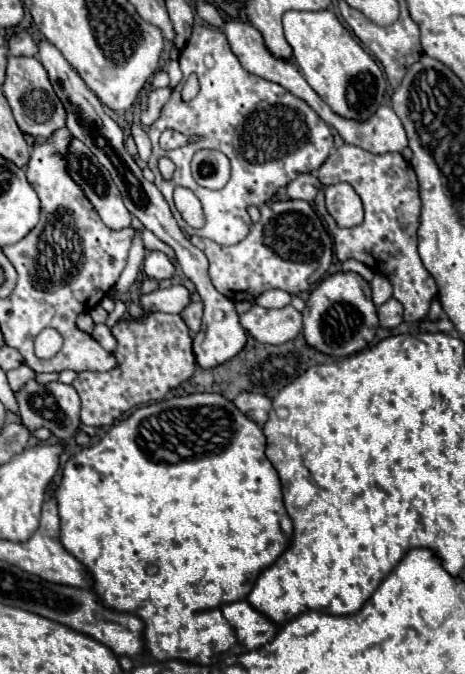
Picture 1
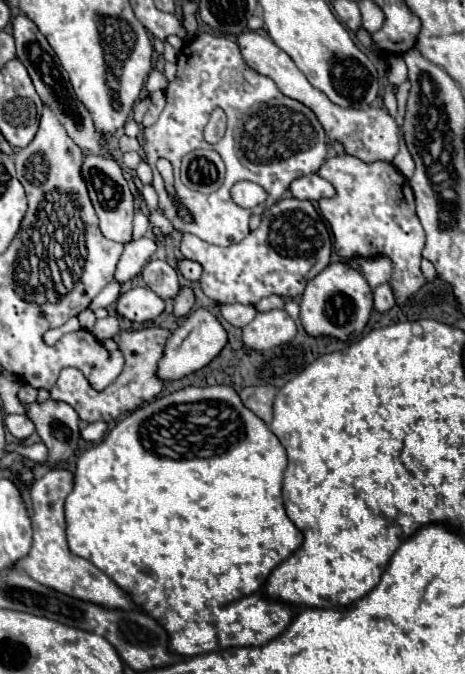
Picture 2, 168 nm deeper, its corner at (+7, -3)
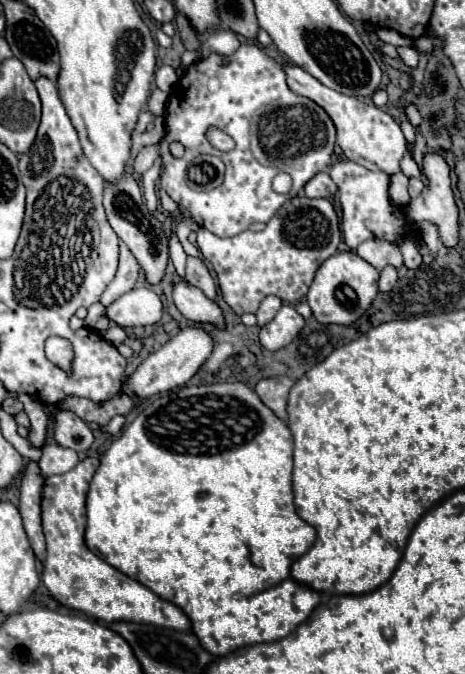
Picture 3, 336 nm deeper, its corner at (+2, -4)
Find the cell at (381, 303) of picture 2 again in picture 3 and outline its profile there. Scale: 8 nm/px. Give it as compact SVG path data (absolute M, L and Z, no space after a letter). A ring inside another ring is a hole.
M384 267L384 269L380 271L378 285L380 285L380 291L382 291L382 293L390 293L392 287L396 285L396 269L394 269L394 267Z

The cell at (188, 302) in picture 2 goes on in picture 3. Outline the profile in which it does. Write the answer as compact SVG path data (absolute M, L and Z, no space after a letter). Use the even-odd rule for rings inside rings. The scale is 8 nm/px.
M188 257L188 263L186 263L186 283L198 287L208 299L214 299L218 293L216 293L216 285L214 285L214 279L208 271L208 267L202 263L200 257Z

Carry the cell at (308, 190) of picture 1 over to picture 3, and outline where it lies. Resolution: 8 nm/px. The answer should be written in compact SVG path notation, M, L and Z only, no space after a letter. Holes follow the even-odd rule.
M318 173L318 175L314 175L304 185L306 197L322 197L322 199L328 199L328 197L332 197L332 189L334 189L334 183L332 183L332 179L330 179L328 173Z

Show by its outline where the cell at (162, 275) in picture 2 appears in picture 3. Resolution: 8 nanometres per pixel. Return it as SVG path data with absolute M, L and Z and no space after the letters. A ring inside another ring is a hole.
M178 281L172 285L172 299L178 311L196 323L214 323L218 327L224 327L222 309L202 295L196 287L190 287L186 281Z

